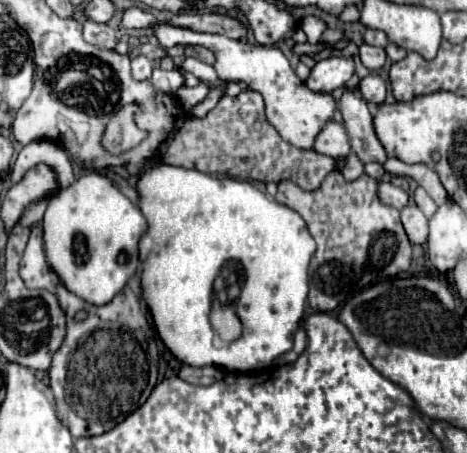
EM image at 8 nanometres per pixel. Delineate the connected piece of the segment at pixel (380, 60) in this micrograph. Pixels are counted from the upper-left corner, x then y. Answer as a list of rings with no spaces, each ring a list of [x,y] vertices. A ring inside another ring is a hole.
[[[361,43],[359,45],[359,55],[361,55],[361,61],[363,65],[369,69],[369,71],[377,71],[383,67],[387,55],[381,47],[373,47],[373,45],[367,45],[367,43]]]

